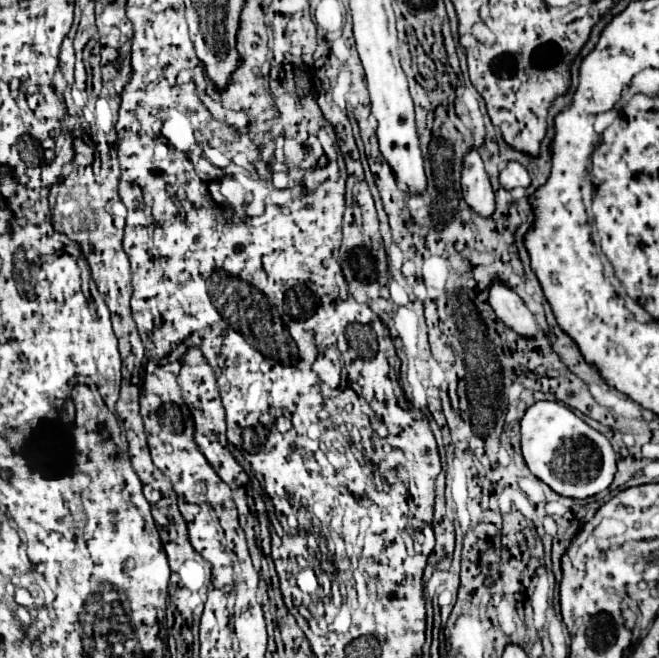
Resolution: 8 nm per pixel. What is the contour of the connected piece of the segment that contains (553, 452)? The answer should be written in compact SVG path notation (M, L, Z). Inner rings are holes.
M537 401L525 412L521 446L529 470L551 490L569 498L589 498L607 490L617 470L617 458L609 440L559 401Z

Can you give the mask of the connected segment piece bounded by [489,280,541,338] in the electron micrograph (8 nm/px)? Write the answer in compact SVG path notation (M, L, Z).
M499 280L493 282L493 286L489 288L489 304L503 320L503 324L519 336L535 338L541 332L535 322L535 316L529 312L519 294L513 292L509 286L501 284Z

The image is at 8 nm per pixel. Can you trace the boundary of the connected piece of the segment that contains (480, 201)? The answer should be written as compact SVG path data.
M471 150L463 160L463 198L465 202L483 218L495 212L495 194L489 184L489 176L483 168L481 156L477 150Z

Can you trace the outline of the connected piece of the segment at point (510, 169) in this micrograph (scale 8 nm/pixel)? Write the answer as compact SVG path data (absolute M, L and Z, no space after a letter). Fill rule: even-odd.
M509 162L505 170L501 170L499 174L499 182L505 190L513 190L517 186L527 188L531 184L531 178L527 174L527 170L519 164L519 162Z

